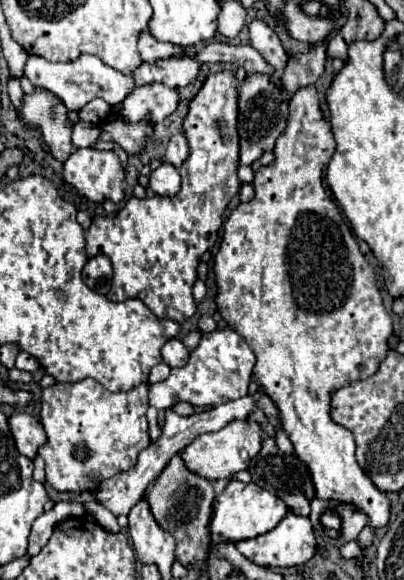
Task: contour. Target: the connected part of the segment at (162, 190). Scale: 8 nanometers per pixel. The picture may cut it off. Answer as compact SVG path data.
M162 163L158 169L150 173L150 189L158 195L174 197L180 191L180 185L182 185L180 173L170 163Z

